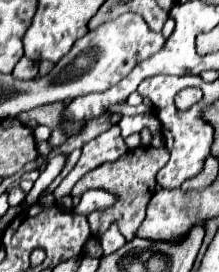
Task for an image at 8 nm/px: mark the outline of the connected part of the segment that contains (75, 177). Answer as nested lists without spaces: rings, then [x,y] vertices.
[[[112,126],[110,130],[102,132],[100,136],[96,136],[94,140],[86,142],[84,148],[82,148],[82,156],[80,160],[76,162],[76,166],[70,170],[70,174],[60,182],[60,186],[52,192],[52,196],[56,200],[64,198],[70,194],[70,190],[74,188],[74,184],[84,176],[88,174],[90,170],[94,170],[96,166],[104,164],[104,162],[114,162],[118,160],[122,154],[126,154],[126,144],[124,144],[124,138],[120,136],[120,128],[118,126]]]

